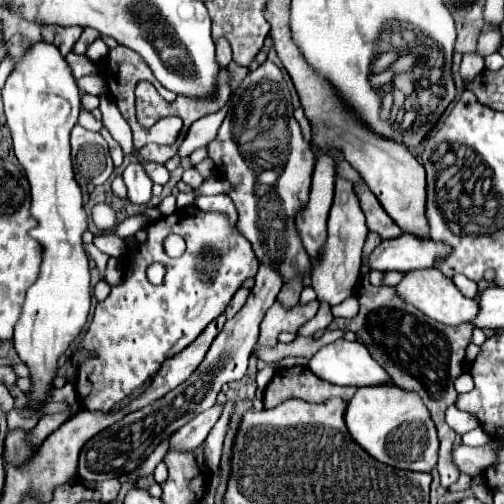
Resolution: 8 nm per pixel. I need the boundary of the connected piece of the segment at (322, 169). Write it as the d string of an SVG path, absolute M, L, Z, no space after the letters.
M322 154L314 166L310 200L296 214L296 226L302 244L312 260L318 260L318 252L322 252L322 244L326 244L326 220L328 220L328 210L332 206L334 180L336 180L334 160Z

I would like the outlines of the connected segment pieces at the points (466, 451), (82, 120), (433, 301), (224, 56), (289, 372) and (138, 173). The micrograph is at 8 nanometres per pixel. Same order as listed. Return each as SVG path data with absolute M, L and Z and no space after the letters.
M490 440L488 444L478 446L478 448L460 444L454 448L452 458L454 458L454 464L460 468L460 472L474 476L474 474L486 470L490 464L494 464L494 452L498 452L498 448L502 448L502 444L496 440Z
M82 110L82 112L80 112L78 124L80 124L80 126L84 126L86 130L94 130L94 132L100 132L100 128L103 127L102 122L94 118L88 110Z
M426 268L426 270L412 270L406 272L404 280L396 286L398 294L412 304L414 308L418 308L422 314L446 324L446 326L458 326L458 324L466 324L472 322L474 316L478 316L478 300L470 300L466 298L454 284L452 278L444 276L440 270L436 268Z
M218 40L216 42L216 56L218 56L218 62L220 62L222 68L226 68L230 64L230 60L232 60L232 48L230 48L230 44L226 40Z
M304 366L280 368L266 388L264 408L276 408L278 404L290 398L300 398L304 402L324 402L328 398L340 396L344 400L350 400L354 392L356 388L334 386L326 380L320 380L316 374L312 374Z
M140 164L128 166L122 176L124 176L124 184L128 188L128 200L138 206L148 204L152 198L152 180L144 172L144 168Z

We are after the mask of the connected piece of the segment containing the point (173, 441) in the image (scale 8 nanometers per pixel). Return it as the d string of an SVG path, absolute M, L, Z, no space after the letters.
M214 404L212 408L208 408L206 412L202 412L202 414L198 414L190 424L186 424L186 426L182 426L178 432L174 432L174 436L170 438L170 448L188 448L188 450L194 450L194 448L198 448L204 440L206 440L206 436L208 436L208 432L212 430L212 426L216 424L216 420L220 418L220 414L222 414L222 404Z

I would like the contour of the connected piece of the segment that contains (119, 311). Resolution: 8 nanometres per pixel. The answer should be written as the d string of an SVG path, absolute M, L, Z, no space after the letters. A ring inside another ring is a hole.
M192 204L186 208L178 208L174 214L152 222L150 226L146 226L146 230L148 240L130 250L130 254L134 256L134 272L126 276L120 282L120 286L114 286L104 302L98 302L92 324L80 344L80 348L96 352L94 358L80 366L76 376L78 400L86 410L110 412L112 406L130 396L132 390L140 388L146 380L154 378L154 374L160 370L166 358L186 348L212 320L224 314L228 302L242 286L242 280L254 278L258 272L258 260L252 252L250 242L236 230L234 224L230 224L230 220L226 220L226 216L222 216L222 212L202 212L198 206ZM168 234L178 234L186 240L188 248L180 258L170 258L164 252L162 242ZM156 262L166 268L166 276L160 286L150 284L146 278L146 268Z

